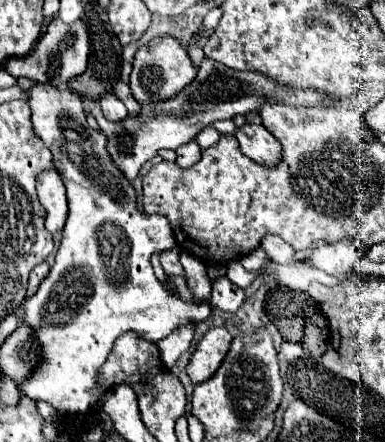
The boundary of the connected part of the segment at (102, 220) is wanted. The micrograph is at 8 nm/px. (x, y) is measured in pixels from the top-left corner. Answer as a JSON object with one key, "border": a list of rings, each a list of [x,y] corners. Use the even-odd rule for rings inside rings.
{"border":[[[41,82],[29,88],[27,94],[33,130],[49,146],[55,168],[63,176],[69,198],[69,218],[65,222],[63,240],[57,250],[51,272],[39,284],[39,290],[31,298],[25,298],[25,302],[21,304],[23,312],[17,314],[19,324],[29,326],[41,346],[39,364],[17,386],[23,396],[35,402],[49,402],[59,416],[93,414],[99,408],[99,400],[109,390],[109,386],[101,382],[99,370],[105,358],[109,356],[109,350],[113,350],[113,342],[121,334],[135,332],[149,342],[159,342],[161,338],[169,336],[179,324],[185,324],[189,320],[205,320],[211,315],[213,307],[209,302],[197,306],[193,302],[183,302],[167,288],[163,288],[161,282],[155,278],[149,256],[153,252],[163,252],[175,246],[173,230],[167,218],[147,216],[137,210],[135,190],[113,166],[105,150],[105,136],[87,124],[87,114],[83,110],[81,96],[75,90],[59,90]]]}

